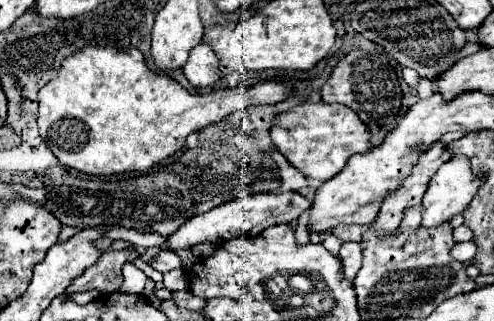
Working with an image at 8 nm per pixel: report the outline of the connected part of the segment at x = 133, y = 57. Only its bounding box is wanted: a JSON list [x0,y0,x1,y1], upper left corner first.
[38,45,292,175]

